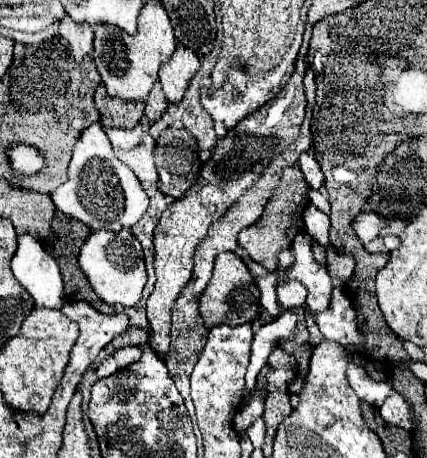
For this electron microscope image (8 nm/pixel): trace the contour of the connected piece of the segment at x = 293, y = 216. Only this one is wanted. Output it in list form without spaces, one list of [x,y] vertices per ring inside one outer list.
[[[292,166],[292,168],[286,168],[282,172],[282,178],[280,178],[280,186],[274,190],[274,196],[272,200],[268,202],[262,218],[252,224],[250,228],[242,230],[240,236],[238,236],[238,244],[248,252],[248,256],[252,260],[256,260],[258,264],[262,264],[266,270],[274,272],[278,266],[278,254],[280,250],[286,250],[292,246],[292,238],[296,238],[296,234],[300,234],[304,230],[304,220],[302,220],[302,214],[304,210],[308,208],[310,204],[310,198],[308,198],[308,192],[310,192],[310,186],[306,182],[306,178],[302,176],[300,168],[298,166]]]

